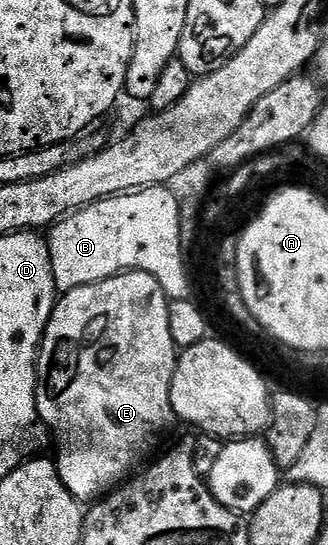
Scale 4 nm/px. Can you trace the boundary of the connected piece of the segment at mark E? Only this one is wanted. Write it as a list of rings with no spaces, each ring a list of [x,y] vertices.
[[[127,270],[124,274],[115,274],[113,278],[61,293],[56,307],[52,310],[48,326],[44,330],[44,338],[40,342],[40,352],[36,355],[36,412],[39,421],[45,422],[56,437],[56,446],[60,451],[54,454],[54,461],[60,469],[60,479],[81,504],[95,503],[101,496],[107,495],[121,485],[141,465],[139,462],[151,452],[152,445],[160,438],[160,430],[167,428],[168,421],[173,421],[170,384],[176,371],[178,347],[170,334],[169,301],[162,284],[158,284],[158,280],[154,280],[152,274],[141,270]]]

